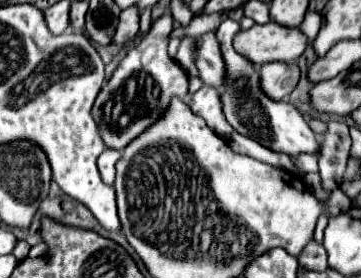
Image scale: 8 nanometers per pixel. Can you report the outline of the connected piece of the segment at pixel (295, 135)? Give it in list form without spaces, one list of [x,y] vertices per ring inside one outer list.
[[[225,19],[215,31],[215,37],[221,45],[223,59],[227,65],[227,79],[221,89],[221,101],[223,101],[225,117],[231,123],[231,127],[245,137],[255,139],[263,147],[277,151],[277,153],[285,153],[291,159],[295,159],[301,153],[319,153],[321,145],[319,145],[313,129],[301,117],[301,113],[291,103],[273,101],[261,91],[259,73],[257,73],[255,65],[233,49],[233,37],[237,31],[241,31],[241,27],[233,19]]]

